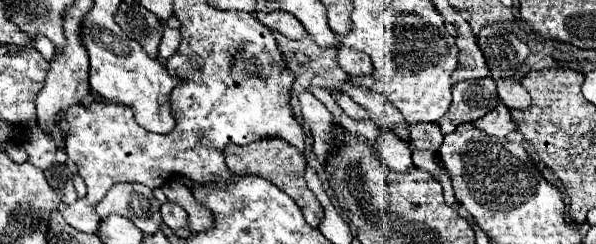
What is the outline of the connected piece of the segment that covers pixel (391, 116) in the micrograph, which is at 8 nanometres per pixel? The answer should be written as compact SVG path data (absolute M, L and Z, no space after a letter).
M342 83L340 91L346 91L358 105L362 105L370 119L378 125L378 129L390 129L394 131L402 141L410 141L410 129L408 123L404 121L402 113L384 97L378 95L372 89L360 89L360 87L350 87L350 83Z

